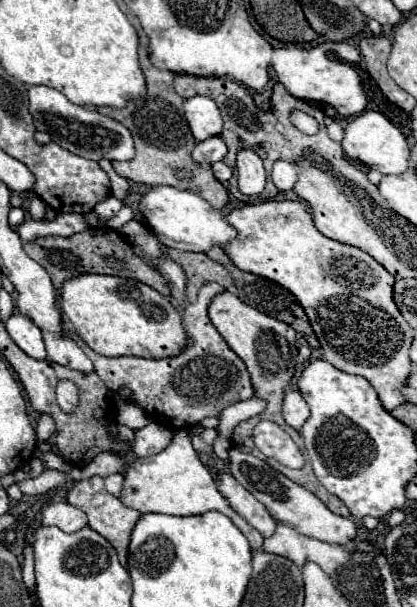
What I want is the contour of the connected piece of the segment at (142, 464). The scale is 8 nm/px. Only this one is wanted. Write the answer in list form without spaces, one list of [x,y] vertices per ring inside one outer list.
[[[187,429],[173,431],[171,443],[167,445],[165,451],[161,451],[155,457],[135,457],[131,465],[125,467],[123,471],[123,491],[121,491],[121,503],[139,511],[139,513],[165,513],[165,515],[201,515],[211,509],[225,513],[227,517],[233,519],[233,523],[243,531],[243,535],[249,539],[253,551],[263,551],[263,537],[259,531],[255,531],[243,517],[239,517],[225,497],[217,491],[217,485],[207,471],[207,467],[199,461],[191,435]]]

